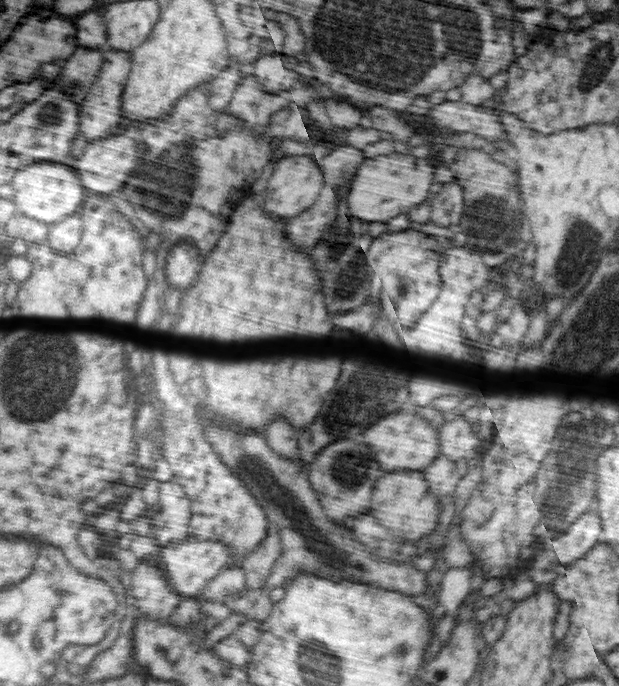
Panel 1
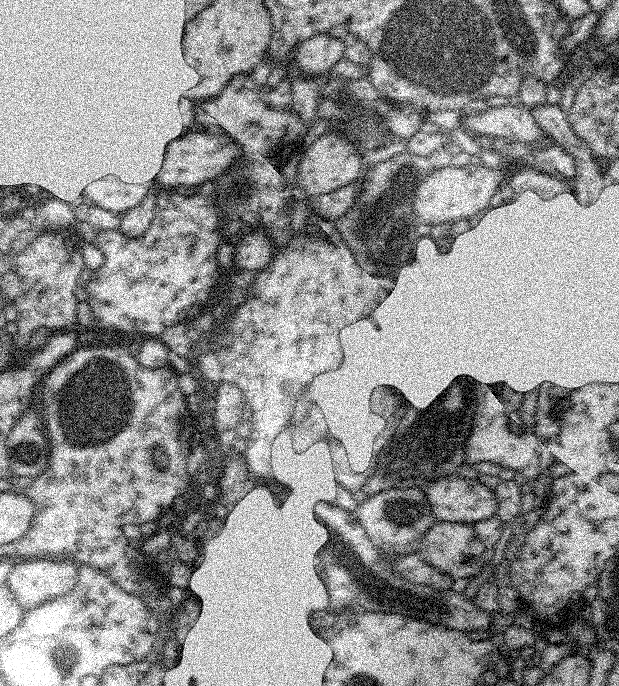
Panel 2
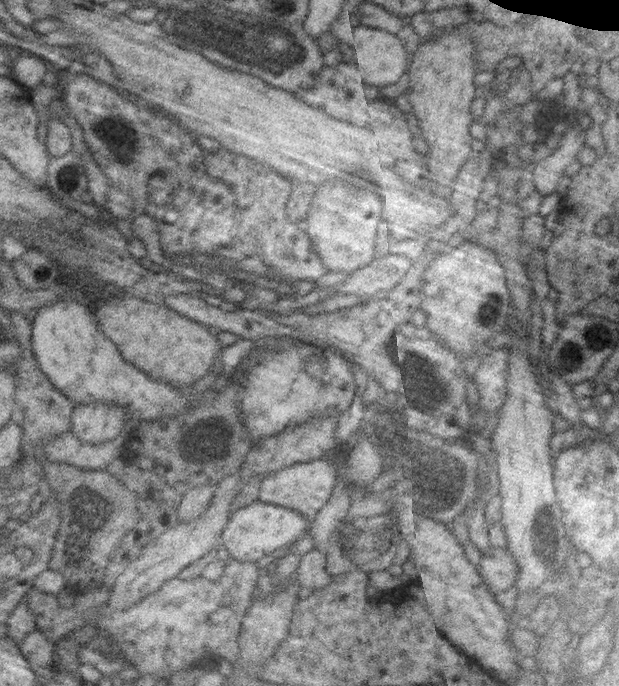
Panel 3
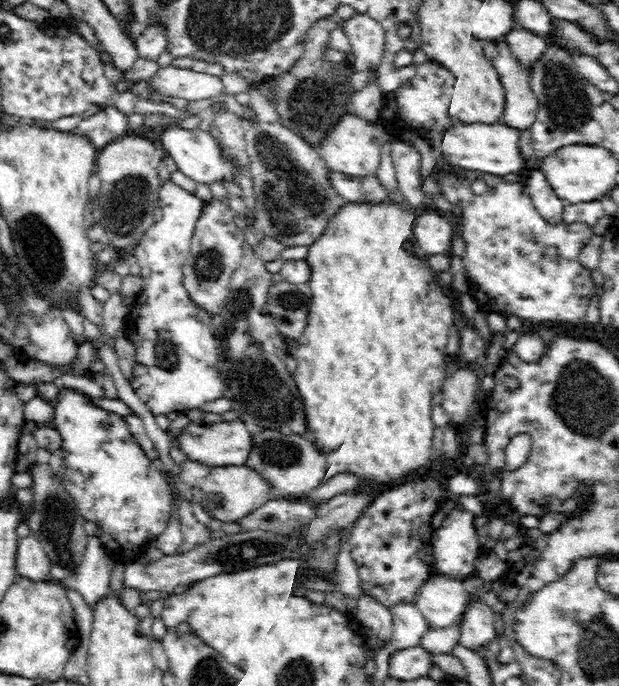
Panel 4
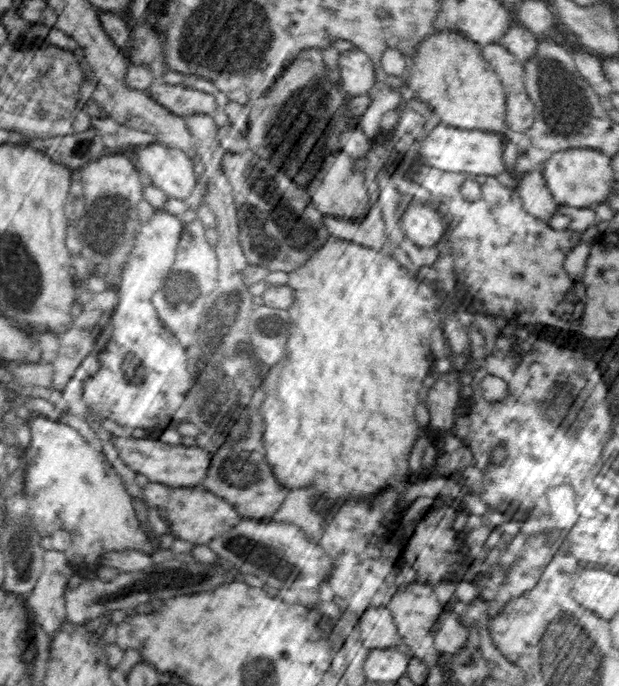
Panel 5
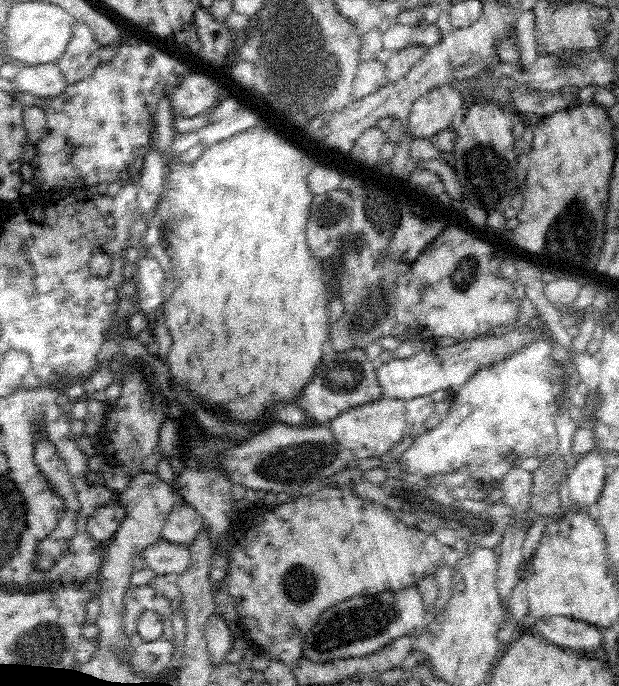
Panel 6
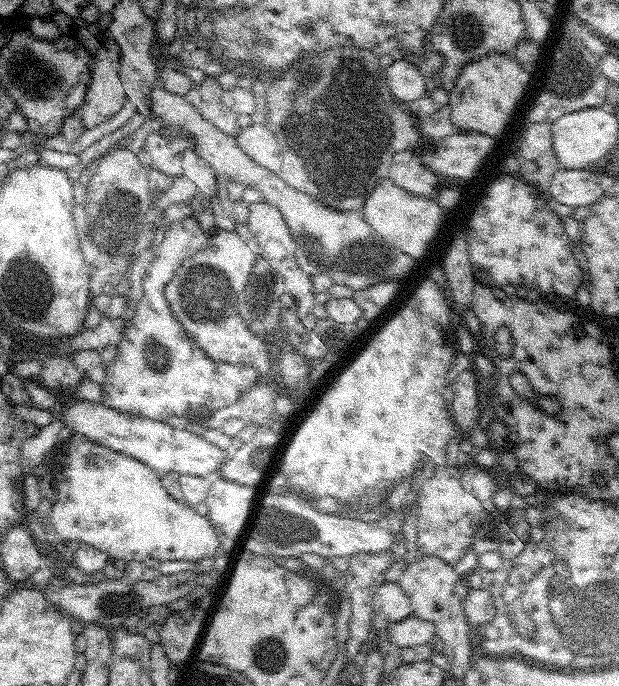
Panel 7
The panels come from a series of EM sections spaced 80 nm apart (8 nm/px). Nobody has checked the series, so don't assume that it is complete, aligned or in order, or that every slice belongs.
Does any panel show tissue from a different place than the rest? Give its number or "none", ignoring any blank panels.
3

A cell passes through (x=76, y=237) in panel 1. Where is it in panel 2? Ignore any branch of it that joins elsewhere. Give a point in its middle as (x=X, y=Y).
(x=137, y=221)

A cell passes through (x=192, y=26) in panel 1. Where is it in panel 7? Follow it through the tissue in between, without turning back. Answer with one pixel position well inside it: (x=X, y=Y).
(x=496, y=97)

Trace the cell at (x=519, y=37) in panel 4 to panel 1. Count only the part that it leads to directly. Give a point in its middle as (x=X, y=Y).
(x=82, y=70)

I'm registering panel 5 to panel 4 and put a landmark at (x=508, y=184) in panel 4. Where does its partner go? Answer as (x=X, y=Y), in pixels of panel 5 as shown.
(x=501, y=189)

